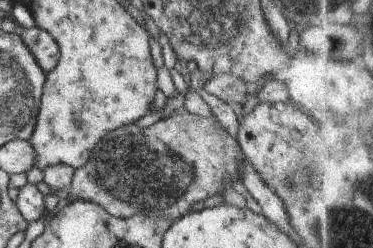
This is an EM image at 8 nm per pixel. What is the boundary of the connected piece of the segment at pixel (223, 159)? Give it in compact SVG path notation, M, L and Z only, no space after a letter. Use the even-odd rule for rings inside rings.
M184 109L159 120L148 127L136 127L135 123L106 133L90 149L88 162L76 167L71 178L72 200L90 200L98 204L108 215L128 218L136 213L148 217L160 217L174 222L190 210L192 205L214 197L230 188L230 183L238 178L238 167L245 159L232 139L213 118L196 117Z

